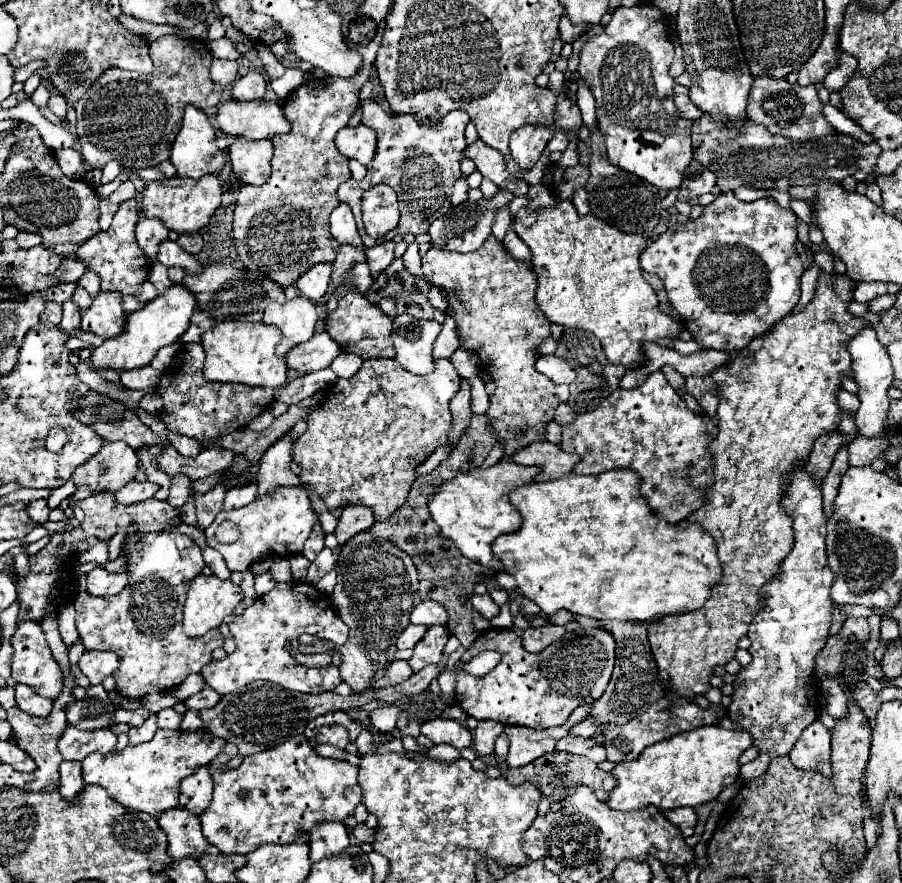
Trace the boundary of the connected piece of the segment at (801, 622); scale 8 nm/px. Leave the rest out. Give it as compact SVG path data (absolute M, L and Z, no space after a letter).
M794 462L792 470L784 476L784 496L780 506L788 516L792 516L792 528L794 528L794 548L790 554L784 558L780 564L778 574L774 574L760 590L764 606L756 612L754 620L750 622L748 638L752 640L750 654L752 662L742 668L734 678L734 694L732 694L732 704L728 708L730 720L738 722L744 730L748 730L754 738L754 746L758 748L758 758L752 760L750 764L744 764L740 768L740 776L744 780L762 776L766 772L766 766L772 758L784 756L792 750L792 744L798 740L800 732L816 720L816 686L814 686L814 666L816 666L816 654L824 648L826 638L828 638L828 624L830 624L830 614L832 614L832 600L830 600L830 584L832 584L832 570L828 568L826 562L826 546L824 546L824 536L826 536L826 516L822 512L822 492L820 492L820 482L808 474L806 462Z

